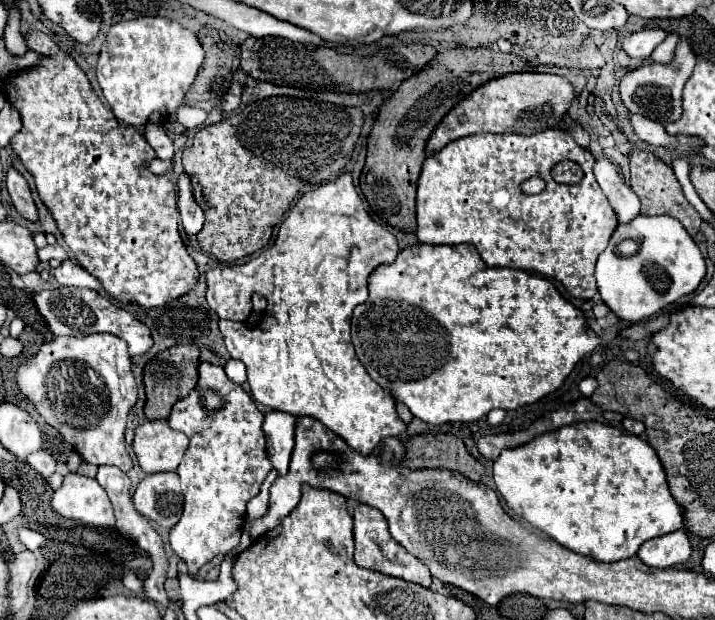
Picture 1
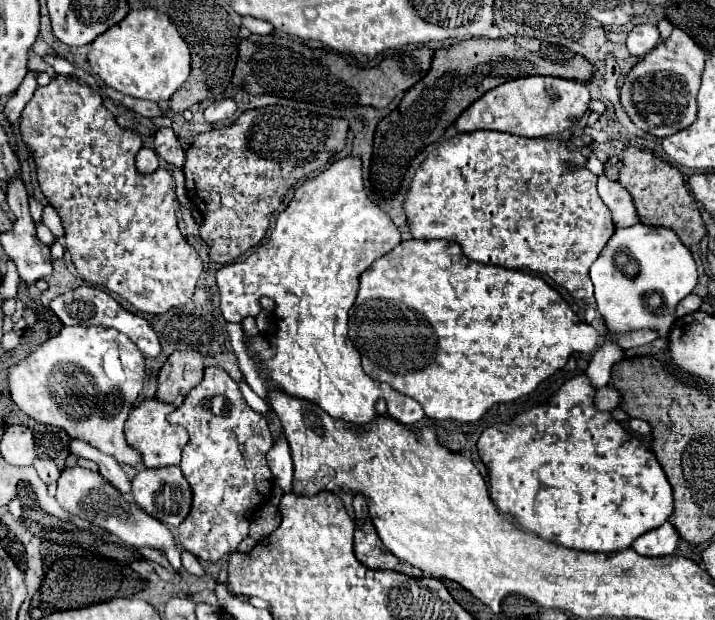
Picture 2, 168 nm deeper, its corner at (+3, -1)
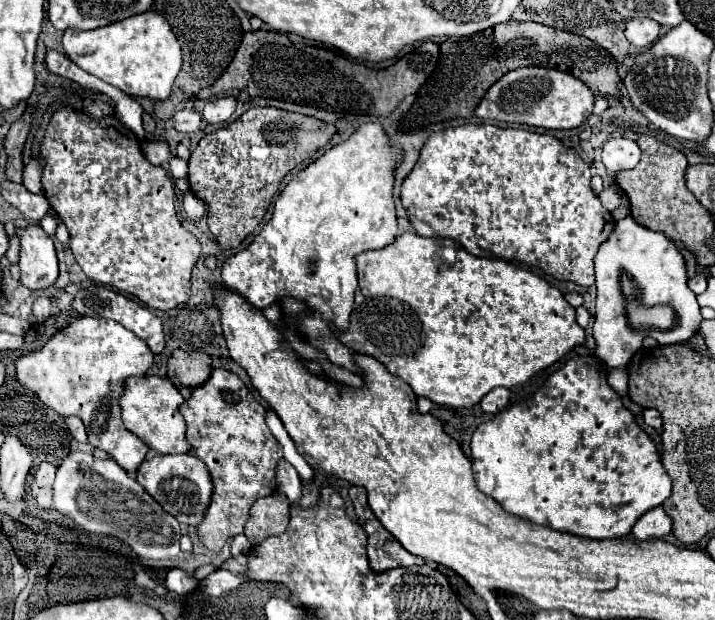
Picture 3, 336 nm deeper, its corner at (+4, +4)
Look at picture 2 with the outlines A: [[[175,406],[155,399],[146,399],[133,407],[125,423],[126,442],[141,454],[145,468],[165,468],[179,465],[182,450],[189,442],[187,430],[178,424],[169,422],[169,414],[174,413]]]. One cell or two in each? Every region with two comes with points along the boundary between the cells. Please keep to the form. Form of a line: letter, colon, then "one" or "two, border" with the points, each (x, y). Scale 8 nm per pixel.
A: one

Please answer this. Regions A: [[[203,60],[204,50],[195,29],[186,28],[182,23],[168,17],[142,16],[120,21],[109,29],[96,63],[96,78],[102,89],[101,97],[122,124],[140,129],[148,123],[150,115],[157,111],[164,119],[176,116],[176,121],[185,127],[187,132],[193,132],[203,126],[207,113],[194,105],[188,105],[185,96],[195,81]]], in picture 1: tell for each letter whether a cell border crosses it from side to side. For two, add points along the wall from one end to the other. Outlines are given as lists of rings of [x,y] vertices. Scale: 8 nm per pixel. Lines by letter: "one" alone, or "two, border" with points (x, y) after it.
A: one

